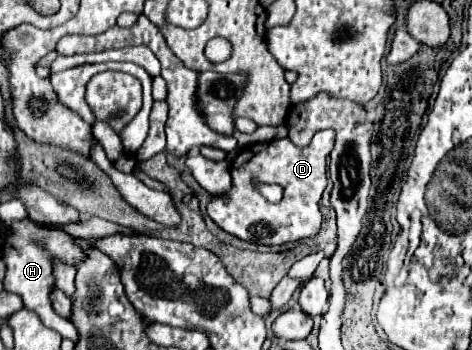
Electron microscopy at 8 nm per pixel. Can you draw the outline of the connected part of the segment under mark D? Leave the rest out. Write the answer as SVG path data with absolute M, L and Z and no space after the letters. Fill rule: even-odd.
M318 131L312 143L304 149L292 145L288 139L276 139L248 149L248 161L240 161L240 155L232 161L232 189L228 191L228 201L212 197L208 205L208 215L212 221L230 235L258 245L282 245L288 241L298 241L314 237L320 231L320 199L328 185L328 153L334 147L332 131ZM330 133L330 135L328 135ZM250 181L278 183L284 187L284 197L280 203L268 203L262 195L254 191Z

